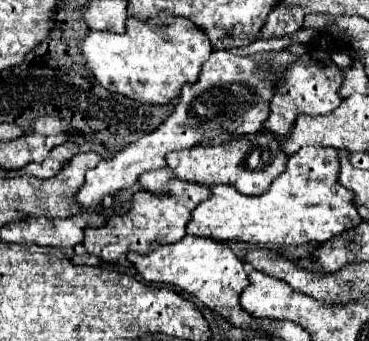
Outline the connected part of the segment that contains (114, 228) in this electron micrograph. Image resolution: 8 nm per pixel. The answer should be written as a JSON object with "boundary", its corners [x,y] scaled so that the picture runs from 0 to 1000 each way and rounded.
{"boundary":[[[469,522],[447,551],[442,569],[409,569],[404,557],[377,557],[360,575],[355,610],[328,628],[306,633],[285,663],[274,669],[236,669],[225,721],[241,745],[274,757],[279,768],[333,768],[344,739],[371,745],[404,745],[409,716],[469,716],[501,692],[501,663],[518,639],[518,622],[528,604],[550,587],[561,587],[572,563],[556,545],[501,534],[485,522]]]}

